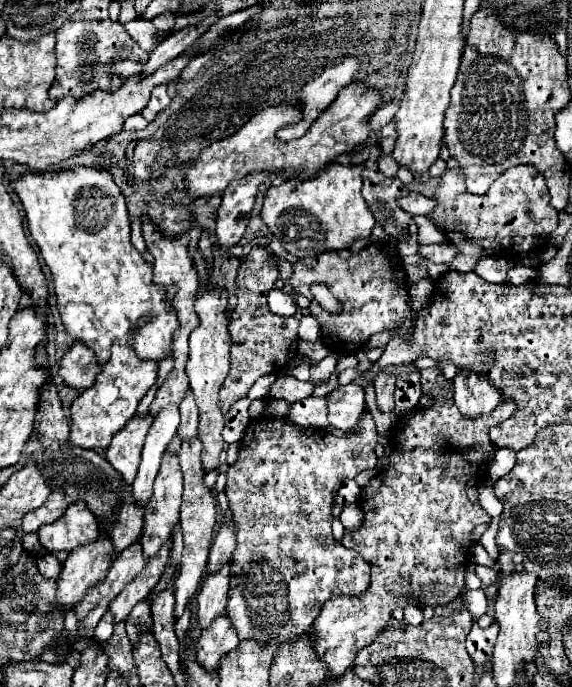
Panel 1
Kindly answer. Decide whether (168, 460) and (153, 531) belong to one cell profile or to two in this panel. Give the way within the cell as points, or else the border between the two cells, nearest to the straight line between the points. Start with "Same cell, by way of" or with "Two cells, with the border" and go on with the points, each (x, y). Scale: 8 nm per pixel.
Same cell, by way of (170, 491), (161, 522)

